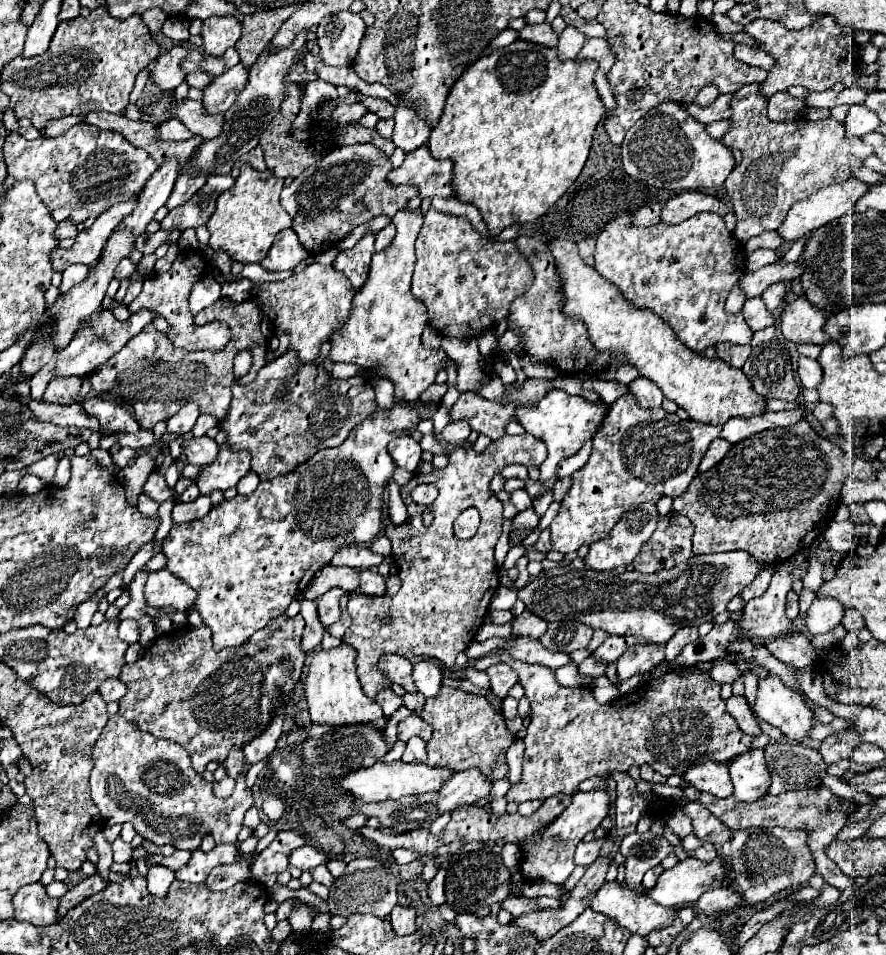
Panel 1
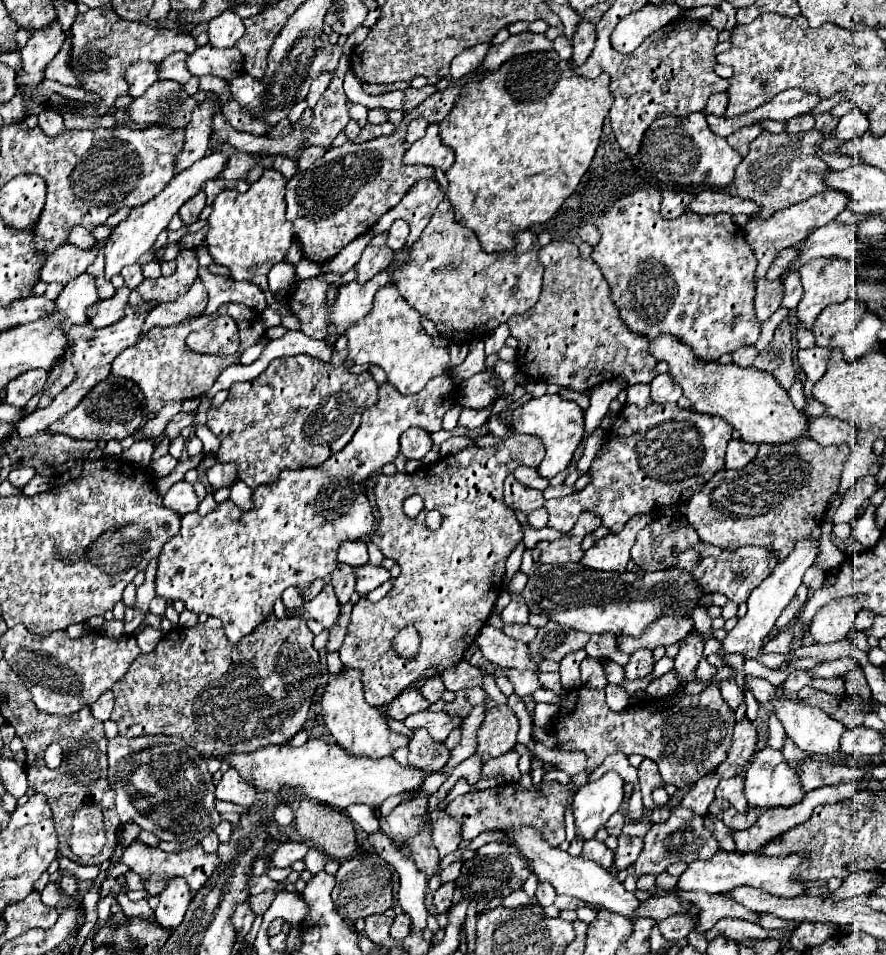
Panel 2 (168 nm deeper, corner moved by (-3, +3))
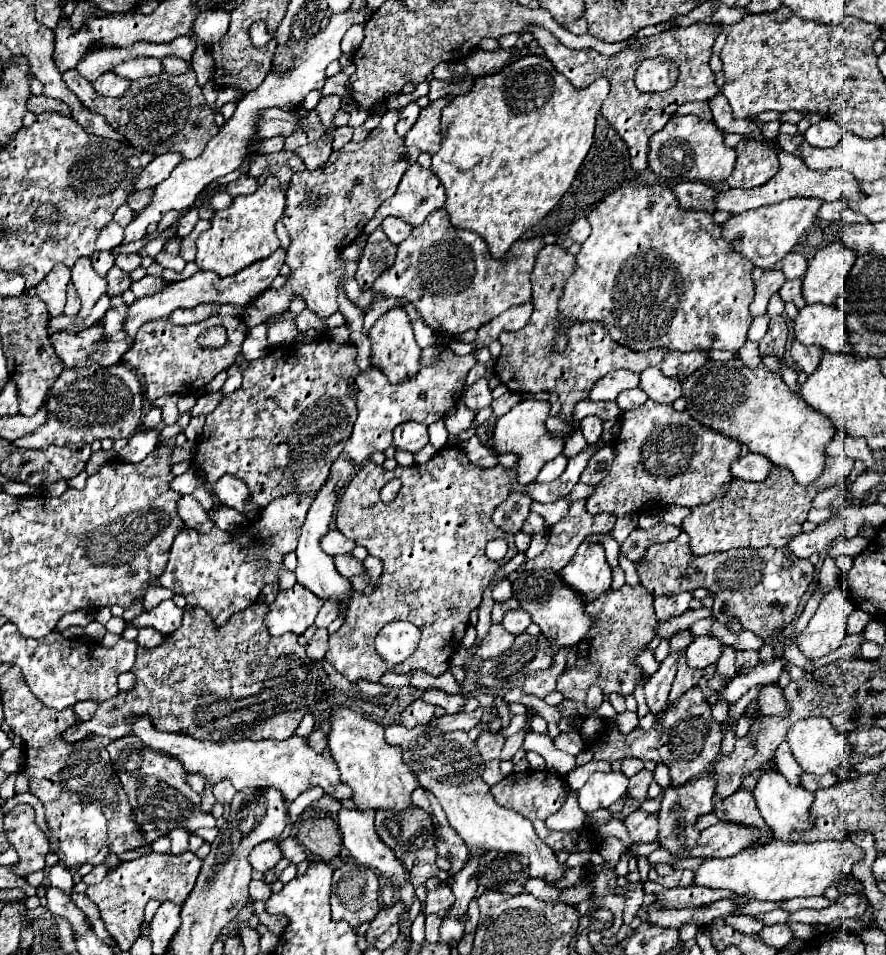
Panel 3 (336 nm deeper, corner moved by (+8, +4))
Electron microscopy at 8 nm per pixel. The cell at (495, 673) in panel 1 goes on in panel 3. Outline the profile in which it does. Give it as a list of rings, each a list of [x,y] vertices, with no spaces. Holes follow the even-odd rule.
[[[562,648],[562,650],[558,652],[558,658],[556,658],[556,666],[554,666],[554,668],[528,674],[528,676],[526,676],[526,682],[524,682],[524,686],[522,686],[522,690],[524,690],[526,694],[538,696],[538,698],[542,698],[542,700],[544,700],[550,692],[554,692],[556,680],[558,680],[558,676],[560,676],[562,670],[564,670],[566,652],[568,652],[568,648]]]

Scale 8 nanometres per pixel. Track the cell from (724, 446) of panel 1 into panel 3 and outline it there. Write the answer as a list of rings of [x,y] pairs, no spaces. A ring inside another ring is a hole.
[[[748,454],[748,456],[740,456],[736,460],[736,464],[732,464],[732,474],[734,478],[740,478],[740,480],[748,480],[748,482],[764,482],[770,472],[772,472],[774,464],[760,456],[760,454]]]

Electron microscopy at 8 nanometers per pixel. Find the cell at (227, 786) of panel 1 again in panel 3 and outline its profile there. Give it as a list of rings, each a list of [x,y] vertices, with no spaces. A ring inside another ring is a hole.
[[[222,780],[220,784],[216,784],[212,788],[212,792],[216,796],[216,802],[220,802],[220,804],[228,804],[232,800],[232,796],[236,794],[236,790],[234,790],[234,786],[232,786],[230,780]]]

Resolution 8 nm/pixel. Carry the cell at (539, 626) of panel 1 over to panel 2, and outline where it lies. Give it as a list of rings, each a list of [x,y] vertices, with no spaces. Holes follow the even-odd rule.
[[[505,625],[503,627],[503,633],[505,635],[509,635],[509,637],[513,637],[513,639],[519,639],[519,641],[523,641],[523,643],[531,643],[533,641],[533,637],[537,635],[537,627],[533,627],[533,625]]]

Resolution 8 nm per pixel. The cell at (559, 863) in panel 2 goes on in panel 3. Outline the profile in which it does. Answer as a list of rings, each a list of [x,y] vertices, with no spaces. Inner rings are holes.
[[[388,726],[386,742],[402,750],[402,762],[416,774],[420,786],[438,798],[450,826],[466,842],[472,856],[476,856],[480,848],[518,852],[530,860],[532,878],[548,878],[552,882],[564,876],[568,868],[556,862],[556,854],[536,836],[532,822],[496,804],[494,796],[490,794],[490,786],[482,780],[484,760],[468,732],[442,732],[422,726],[412,730],[404,726]]]

